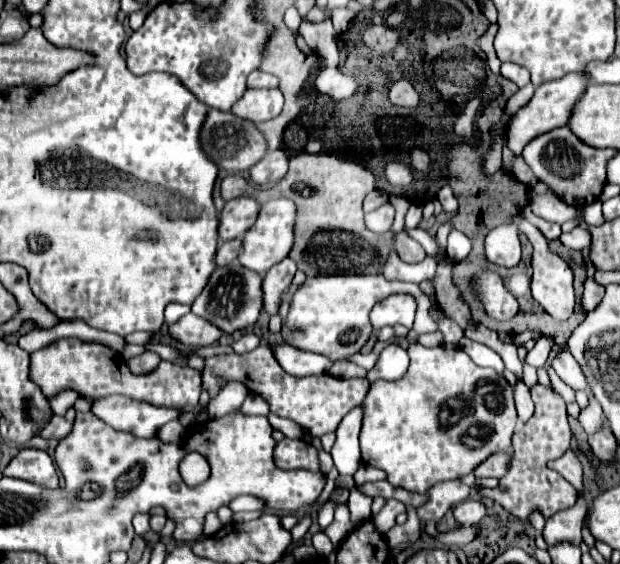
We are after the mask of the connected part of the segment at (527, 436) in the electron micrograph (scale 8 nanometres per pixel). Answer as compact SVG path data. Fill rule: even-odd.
M537 384L535 388L531 388L531 396L535 402L535 414L533 414L533 418L527 420L523 430L519 434L515 434L515 438L513 438L515 454L513 454L513 464L511 464L509 474L505 478L501 478L497 488L493 488L493 490L479 488L477 490L481 500L493 500L495 504L503 506L509 514L513 514L515 518L519 518L523 522L529 522L529 516L535 510L539 510L543 514L543 518L547 520L553 514L567 510L569 504L575 504L575 500L577 500L577 490L557 470L551 470L547 466L549 462L563 456L571 442L565 402L555 390L551 390L543 384Z

